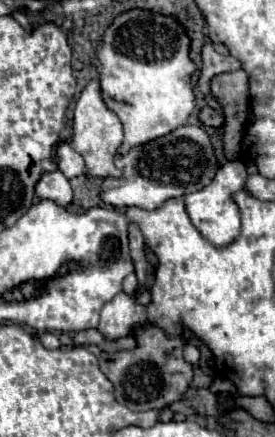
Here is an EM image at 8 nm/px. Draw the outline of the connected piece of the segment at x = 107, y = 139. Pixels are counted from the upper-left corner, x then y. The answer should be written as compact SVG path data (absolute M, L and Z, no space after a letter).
M90 81L88 87L82 91L76 109L74 109L74 135L70 147L84 157L86 163L86 177L88 179L106 179L106 177L120 177L120 169L114 165L114 157L118 155L118 147L122 143L122 123L114 111L104 107L100 99L100 85L98 81Z

